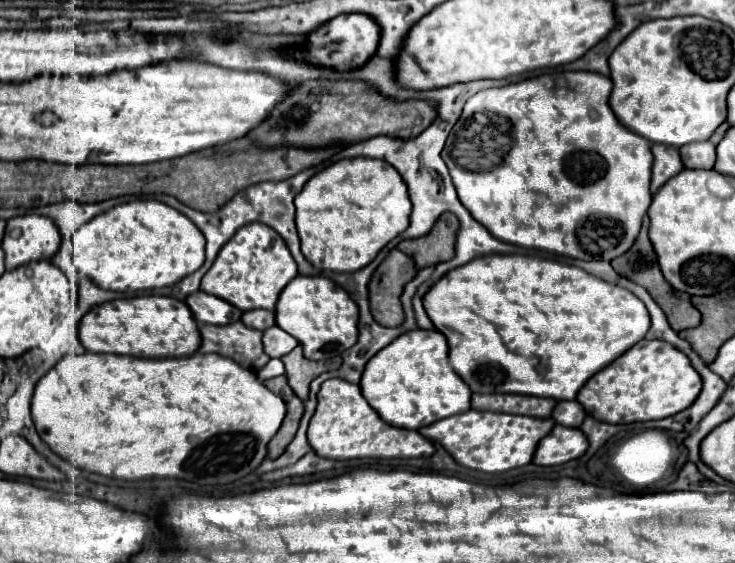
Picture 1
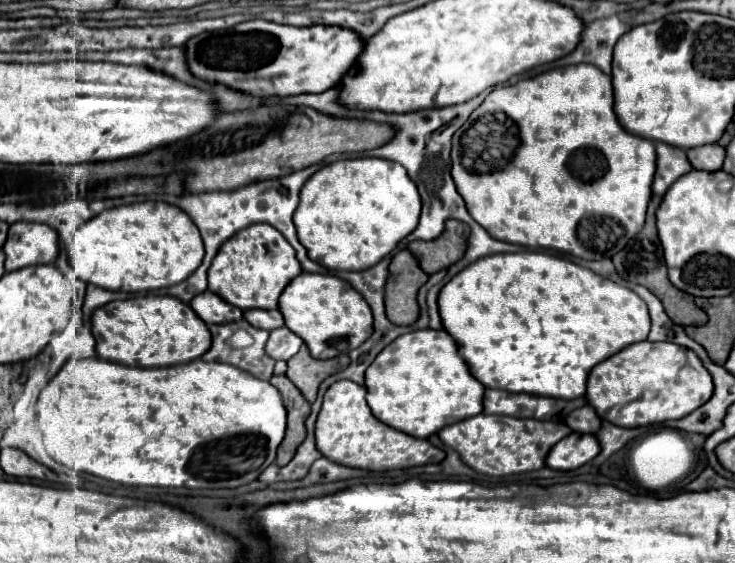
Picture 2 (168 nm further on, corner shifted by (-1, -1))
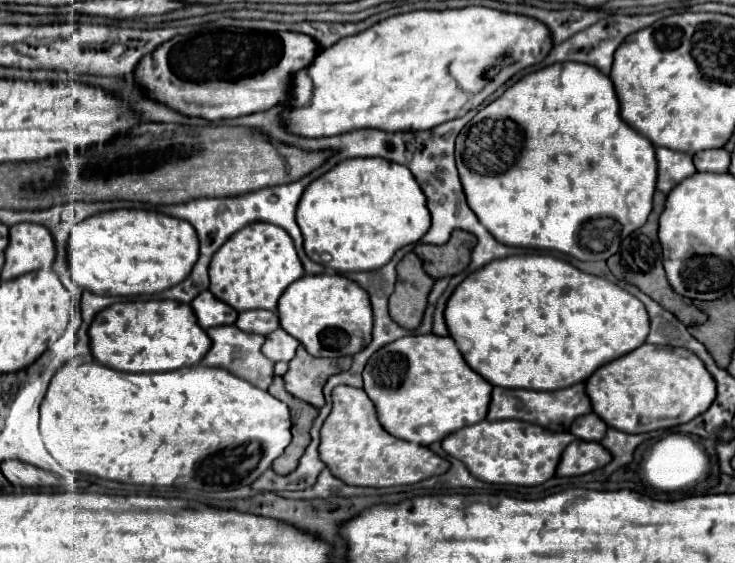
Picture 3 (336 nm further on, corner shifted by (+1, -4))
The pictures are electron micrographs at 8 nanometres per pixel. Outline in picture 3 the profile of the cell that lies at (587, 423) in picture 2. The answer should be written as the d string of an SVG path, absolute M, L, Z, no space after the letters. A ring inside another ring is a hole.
M593 412L579 416L573 424L571 424L571 434L577 436L579 440L589 440L589 442L601 442L601 438L605 436L607 424Z

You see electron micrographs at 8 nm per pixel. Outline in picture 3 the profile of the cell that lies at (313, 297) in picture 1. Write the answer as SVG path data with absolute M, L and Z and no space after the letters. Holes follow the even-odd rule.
M305 274L293 282L277 306L281 328L297 338L311 356L339 358L361 352L371 342L373 314L367 292L353 280L339 274Z

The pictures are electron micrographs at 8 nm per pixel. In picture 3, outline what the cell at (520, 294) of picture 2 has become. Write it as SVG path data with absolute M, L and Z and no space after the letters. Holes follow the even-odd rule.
M537 253L493 260L469 274L449 296L445 324L465 362L489 384L545 392L585 382L603 364L639 348L649 332L645 306L633 294L605 278L581 272L565 260Z

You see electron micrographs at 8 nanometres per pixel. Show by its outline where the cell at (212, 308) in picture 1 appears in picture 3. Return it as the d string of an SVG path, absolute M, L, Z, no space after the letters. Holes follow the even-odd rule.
M209 290L201 292L197 298L193 298L191 308L193 308L201 328L235 324L235 320L237 320L237 312L233 308L229 308L229 304L217 300Z

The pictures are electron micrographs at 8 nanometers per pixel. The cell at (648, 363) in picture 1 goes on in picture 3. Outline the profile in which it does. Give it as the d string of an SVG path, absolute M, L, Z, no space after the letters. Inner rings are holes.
M643 344L637 350L601 366L585 386L593 412L597 412L607 426L629 434L685 424L705 412L715 400L715 380L693 352L653 344Z

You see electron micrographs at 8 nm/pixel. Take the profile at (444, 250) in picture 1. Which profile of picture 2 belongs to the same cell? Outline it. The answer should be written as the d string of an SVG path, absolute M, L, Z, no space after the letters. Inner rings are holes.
M449 219L445 223L445 231L441 237L433 241L411 241L409 251L417 257L421 269L425 273L437 273L457 263L467 249L469 225Z

